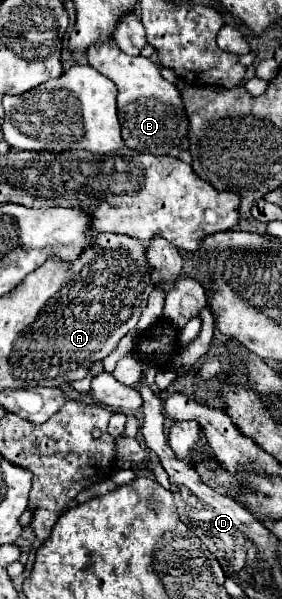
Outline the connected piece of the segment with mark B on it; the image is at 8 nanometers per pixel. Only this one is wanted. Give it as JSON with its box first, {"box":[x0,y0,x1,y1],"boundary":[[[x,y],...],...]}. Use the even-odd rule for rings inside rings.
{"box":[86,36,188,156],"boundary":[[[110,36],[108,42],[92,44],[86,52],[88,64],[96,68],[100,74],[108,76],[118,90],[118,116],[122,126],[122,140],[128,148],[138,152],[150,152],[154,156],[162,156],[168,148],[186,148],[188,140],[188,120],[184,112],[184,104],[180,92],[174,84],[166,82],[160,74],[160,68],[144,56],[128,56],[124,54]]]}

